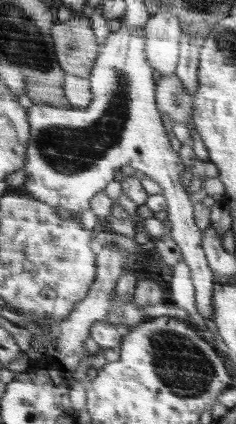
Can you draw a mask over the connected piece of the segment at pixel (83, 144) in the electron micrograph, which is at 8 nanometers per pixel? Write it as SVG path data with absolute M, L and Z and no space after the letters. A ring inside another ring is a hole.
M124 28L108 37L106 45L96 62L92 76L93 104L87 108L60 109L54 106L34 105L30 108L30 123L33 126L33 140L30 142L29 161L24 169L30 173L26 182L26 190L30 196L36 197L50 205L80 216L84 210L92 209L94 197L106 190L110 182L116 178L116 170L130 165L142 177L148 176L162 188L161 194L166 198L164 215L171 223L171 237L182 250L184 263L191 270L191 280L195 288L196 307L203 318L214 322L212 308L212 291L214 291L214 275L210 270L204 250L202 249L202 230L193 215L193 204L189 192L180 186L178 174L182 172L182 160L178 160L178 152L172 150L166 132L160 124L160 116L154 106L154 74L150 66L148 53L145 51L145 30L143 28Z

